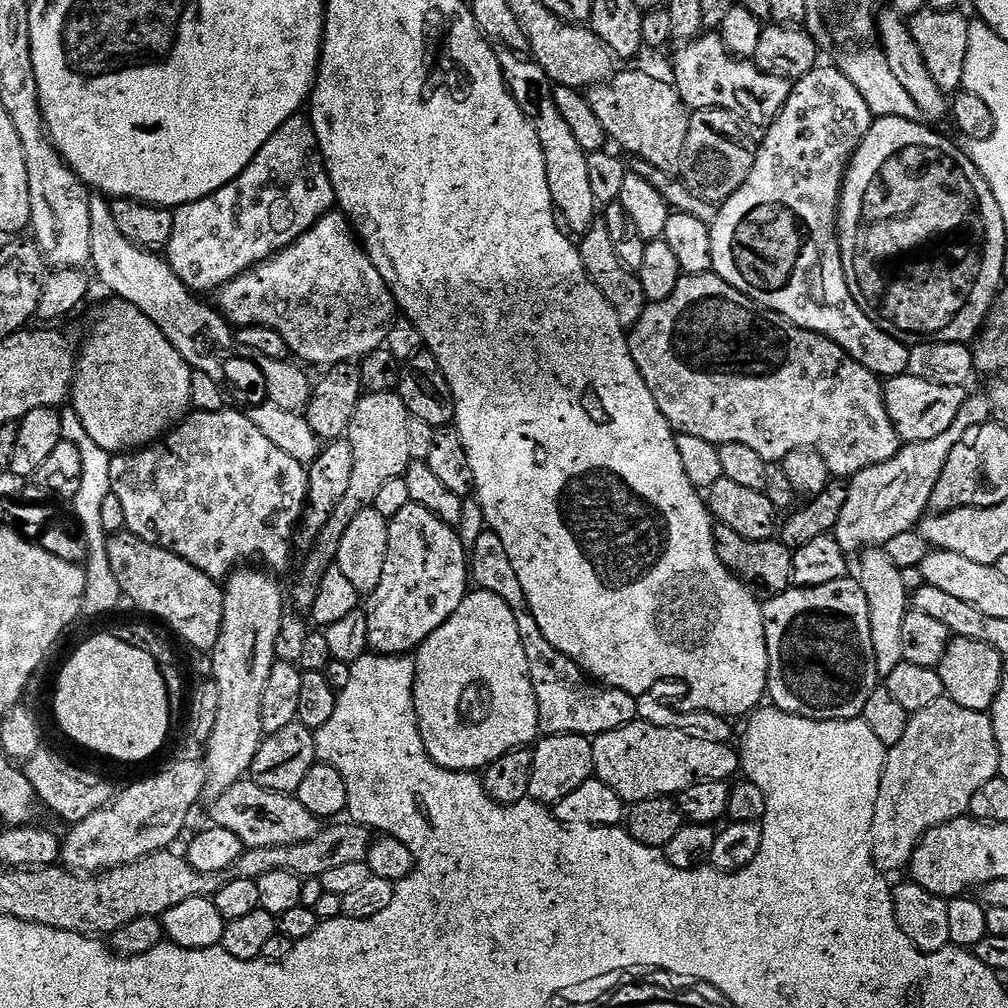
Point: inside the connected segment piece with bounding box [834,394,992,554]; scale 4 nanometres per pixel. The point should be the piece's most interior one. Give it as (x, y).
(891, 498)

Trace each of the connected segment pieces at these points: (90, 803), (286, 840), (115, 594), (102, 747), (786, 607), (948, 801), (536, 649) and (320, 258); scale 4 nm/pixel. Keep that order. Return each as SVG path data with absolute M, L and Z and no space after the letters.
M42 750L34 754L34 758L30 758L22 769L36 791L37 801L43 807L45 804L50 811L65 820L65 825L68 826L90 818L90 814L102 810L114 799L112 784L106 777L99 776L88 768L79 768L78 765L71 764L66 757L59 756L56 752Z
M250 778L234 782L234 786L230 786L217 800L211 801L210 807L212 807L211 823L217 828L238 834L245 849L262 846L294 846L298 842L310 842L310 838L314 838L314 834L318 834L322 827L320 817L310 814L310 810L306 810L306 806L302 806L302 802L298 802L295 795L266 790Z
M70 406L59 409L62 422L62 434L66 442L74 442L82 453L82 483L78 494L70 502L70 508L76 511L76 520L80 523L79 531L82 539L88 546L87 558L84 563L86 576L86 594L83 595L83 613L88 616L98 616L112 611L123 599L123 592L118 586L118 580L114 576L114 570L110 568L110 554L108 548L109 533L102 530L102 502L106 494L112 492L110 486L110 462L113 453L102 450L90 434L86 434L86 426L82 426L82 418Z
M119 635L92 636L68 661L60 672L60 681L56 684L56 701L52 708L56 711L56 720L60 728L76 744L97 752L100 756L109 756L112 760L125 760L136 764L139 760L148 760L168 740L168 727L174 724L172 711L168 705L166 682L150 654L138 646L130 646Z
M845 578L838 582L826 582L824 586L813 588L790 587L782 594L769 596L763 601L764 625L766 626L766 650L768 651L768 691L767 699L783 712L797 714L815 714L822 720L855 720L863 717L864 707L870 694L878 686L876 659L874 658L874 642L870 642L870 602L866 602L866 594L862 594L859 579Z
M945 698L926 706L926 710L911 713L906 734L902 734L901 740L893 748L887 749L884 757L882 782L878 786L878 802L874 806L872 827L872 857L877 870L893 874L903 864L905 867L911 861L925 832L965 815L974 793L998 775L1000 751L988 712L966 710L966 706L958 706L958 702Z
M485 530L478 542L474 542L470 549L470 576L477 589L498 594L498 598L502 598L502 602L510 606L514 622L518 622L518 635L522 638L522 650L526 650L526 666L530 666L530 682L534 686L534 698L538 702L541 733L595 738L637 720L636 697L626 694L626 690L609 688L593 680L587 672L583 672L580 665L566 658L566 654L554 650L550 642L546 642L546 634L538 630L538 622L534 622L528 610L526 594L522 594L522 582L518 582L518 573L498 534Z
M339 210L327 212L291 246L225 284L219 289L219 296L218 311L229 325L250 328L257 324L278 330L288 344L289 353L293 357L301 356L305 365L347 364L368 356L375 348L385 347L392 321L398 316L398 305L391 290L364 251L348 217Z

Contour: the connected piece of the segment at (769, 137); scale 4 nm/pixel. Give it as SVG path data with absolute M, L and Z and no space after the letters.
M817 66L811 68L808 73L801 76L799 80L791 85L790 91L787 93L784 101L784 107L777 113L775 120L768 125L763 133L764 141L760 144L760 149L754 152L751 157L750 165L752 169L748 172L748 177L733 191L727 200L719 205L716 213L716 219L712 221L710 227L710 250L712 251L712 271L730 286L734 286L734 290L738 290L742 294L746 294L754 302L758 302L763 308L769 308L771 312L782 314L790 322L794 322L800 328L805 328L811 332L820 332L823 336L830 337L838 346L842 346L842 350L846 350L855 358L862 366L866 366L866 370L875 372L881 378L890 376L903 376L908 371L908 363L910 362L910 348L903 339L891 336L890 333L884 332L875 322L869 318L858 306L858 302L854 302L854 298L850 294L850 286L846 286L846 274L844 268L840 264L840 241L838 239L838 209L840 207L840 189L844 182L844 173L848 167L850 159L850 150L855 150L860 144L860 140L868 133L868 128L872 125L873 114L866 106L866 102L862 98L862 94L858 94L858 89L854 87L854 82L850 82L850 78L846 78L846 74L842 74L839 68L829 66Z

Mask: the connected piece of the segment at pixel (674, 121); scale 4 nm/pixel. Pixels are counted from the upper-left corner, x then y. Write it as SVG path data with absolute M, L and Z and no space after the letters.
M620 72L613 80L606 80L593 83L587 89L586 95L590 102L590 110L594 110L598 122L602 122L602 130L608 136L609 141L613 145L621 144L629 152L629 157L650 162L650 166L658 170L672 172L679 169L684 159L690 110L682 102L675 87L667 79L666 81L659 80L658 77L651 76L648 72Z

